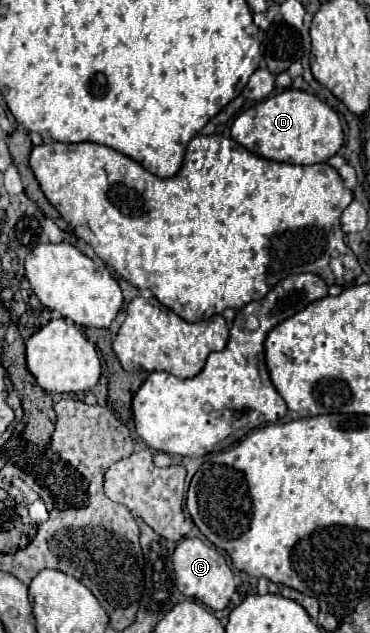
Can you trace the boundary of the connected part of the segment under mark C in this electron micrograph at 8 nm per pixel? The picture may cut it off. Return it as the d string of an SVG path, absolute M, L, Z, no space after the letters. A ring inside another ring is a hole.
M183 538L173 554L173 568L177 574L177 584L179 590L189 596L195 598L199 602L203 602L205 606L209 606L211 610L223 610L229 600L231 594L235 592L235 582L233 582L233 572L227 566L225 558L213 548L207 546L203 540L199 538Z

